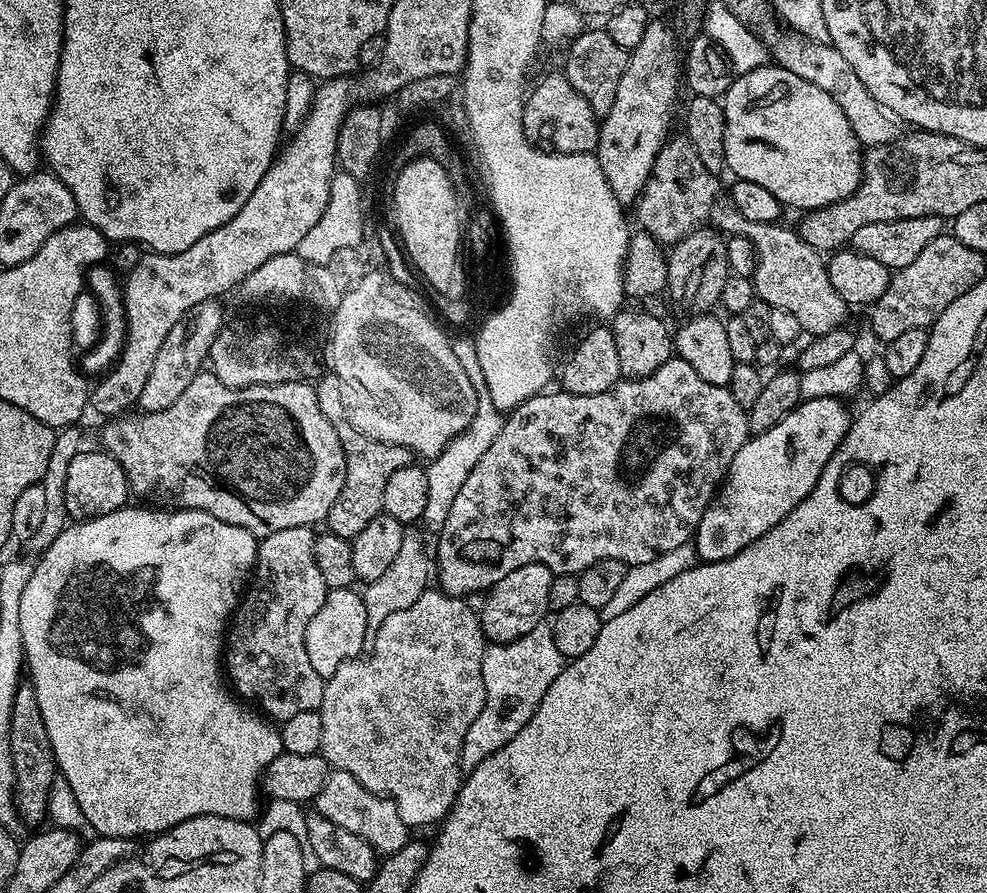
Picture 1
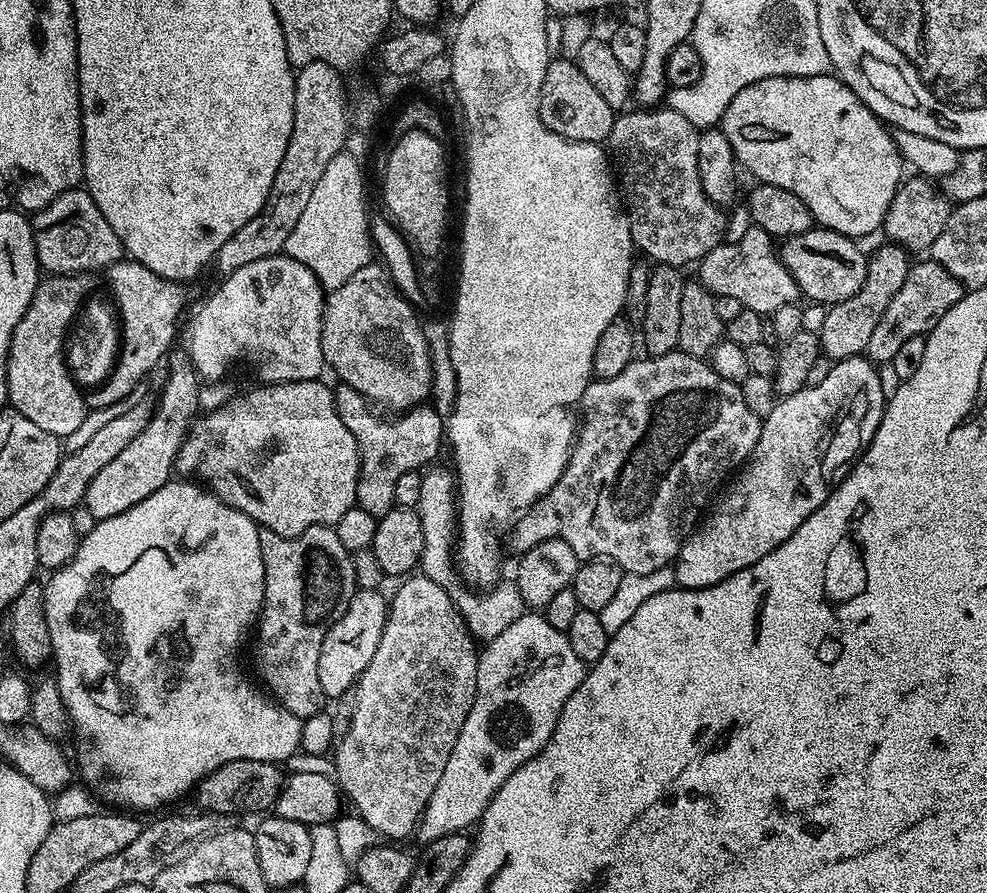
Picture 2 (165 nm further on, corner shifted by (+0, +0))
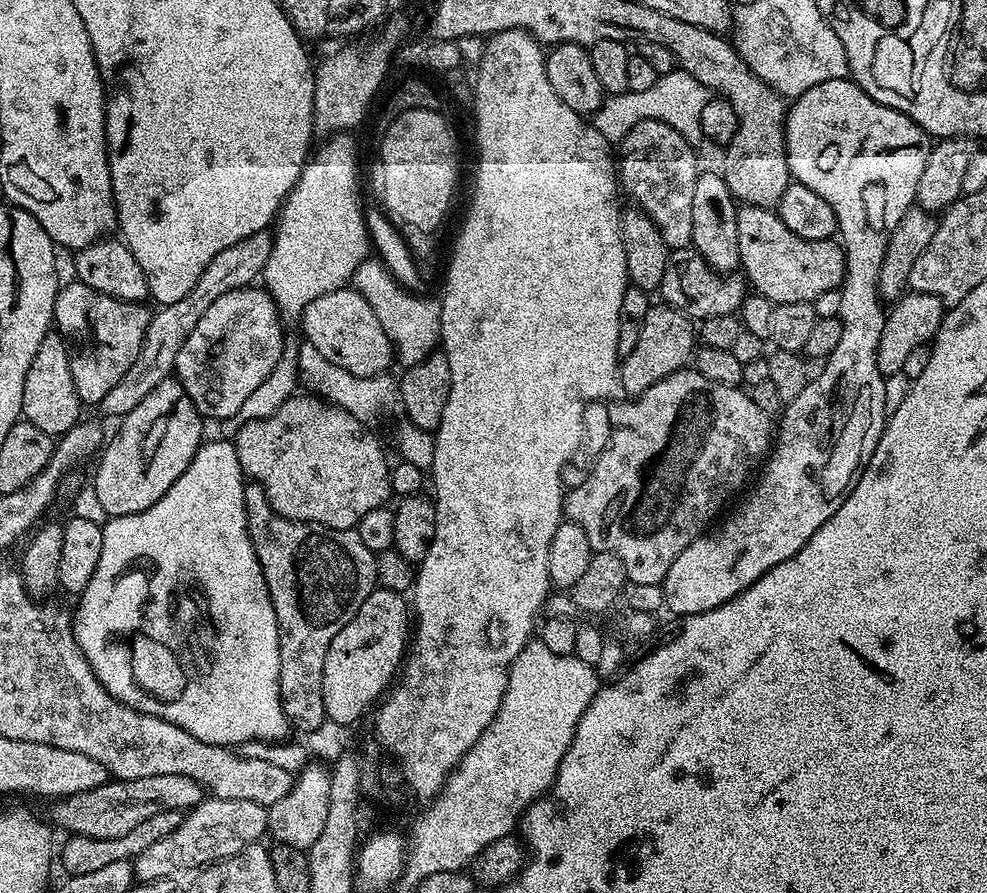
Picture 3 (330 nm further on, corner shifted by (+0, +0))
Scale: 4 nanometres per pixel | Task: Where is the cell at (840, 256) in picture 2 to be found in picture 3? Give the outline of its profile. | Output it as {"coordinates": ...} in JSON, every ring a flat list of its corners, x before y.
{"coordinates":[[741,207,736,213,738,220,738,254,740,268,747,283,757,293,773,304,807,304,815,302,818,294,835,292,844,283,844,249,835,239,807,240,798,238,794,230,786,230,782,218,770,208]]}

